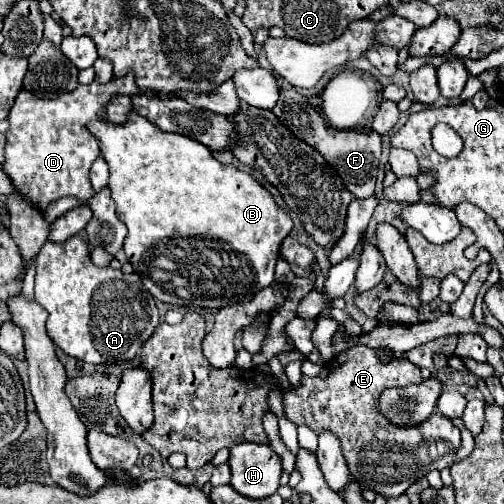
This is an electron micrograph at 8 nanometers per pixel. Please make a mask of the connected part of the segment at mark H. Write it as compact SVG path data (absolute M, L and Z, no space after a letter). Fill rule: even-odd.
M237 443L229 455L229 485L247 499L265 499L279 489L281 459L269 445Z

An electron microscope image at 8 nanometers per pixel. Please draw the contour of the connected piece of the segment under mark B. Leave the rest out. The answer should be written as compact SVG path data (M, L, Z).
M129 113L123 125L91 121L89 131L97 137L101 157L109 165L111 199L117 205L117 217L127 227L127 261L157 301L219 309L231 303L245 303L275 281L279 247L291 233L293 221L249 173L233 165L221 165L205 145L189 141L189 137L177 137L177 133L165 133L135 113Z

